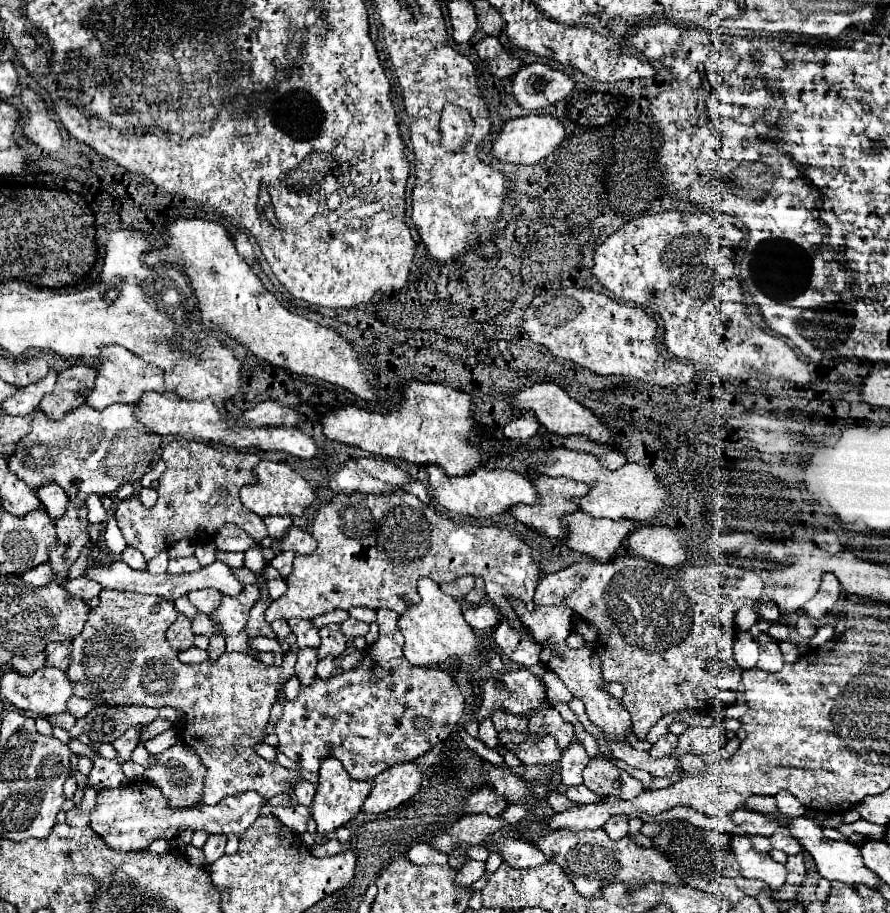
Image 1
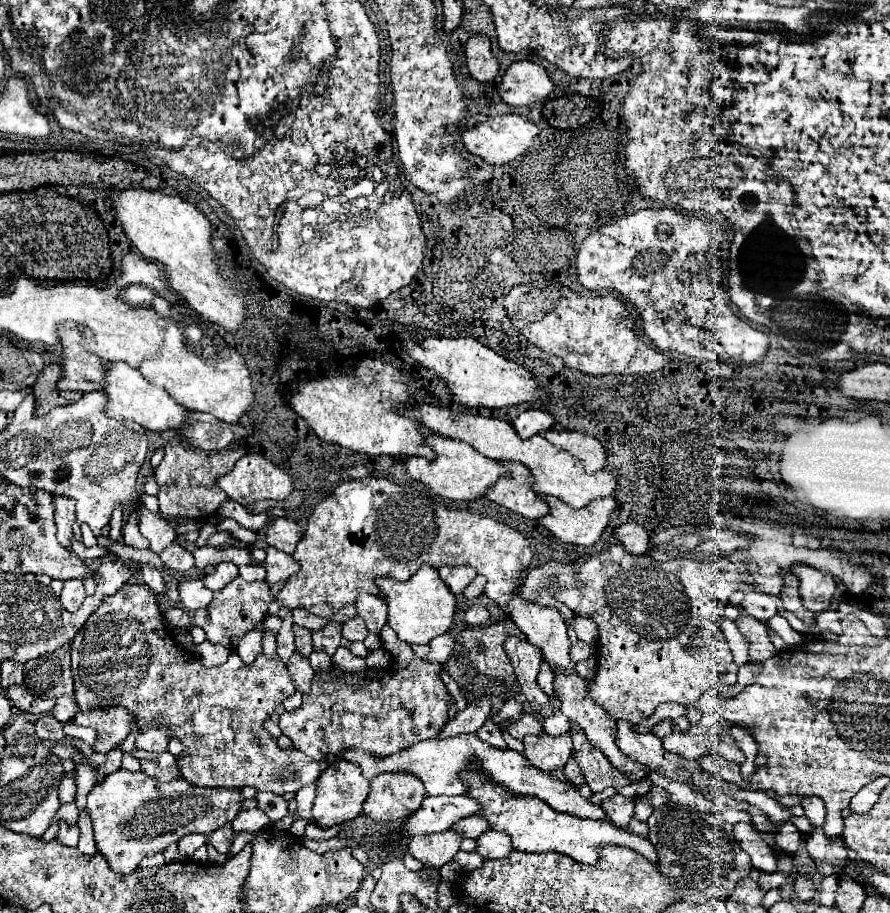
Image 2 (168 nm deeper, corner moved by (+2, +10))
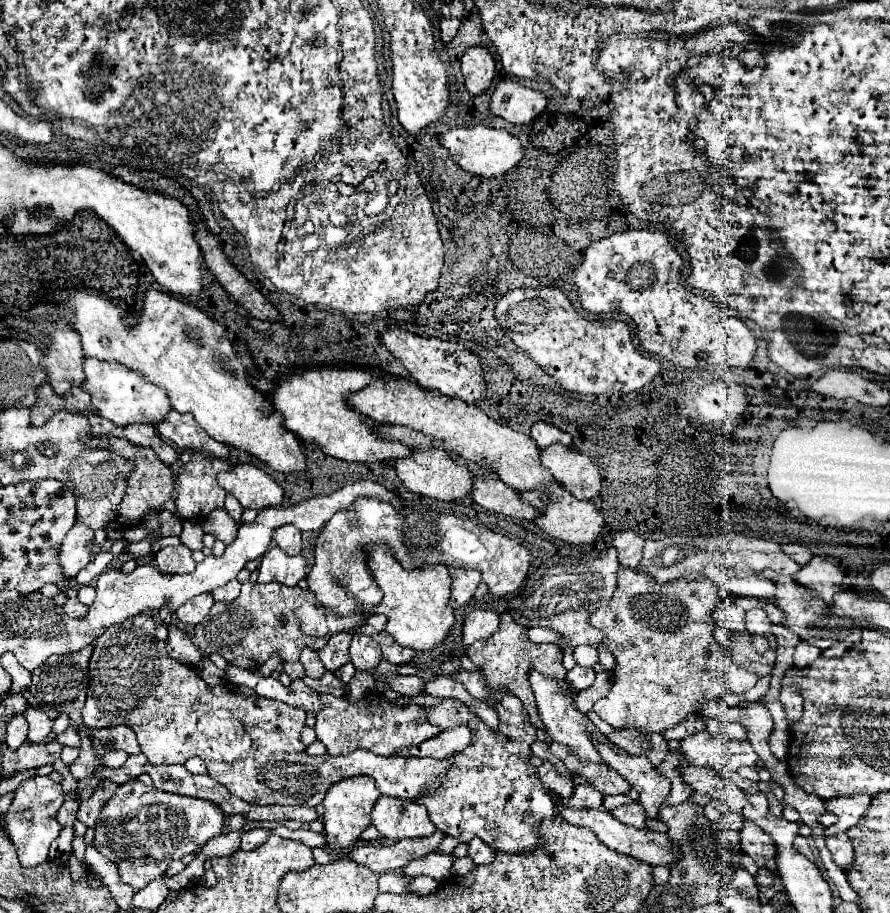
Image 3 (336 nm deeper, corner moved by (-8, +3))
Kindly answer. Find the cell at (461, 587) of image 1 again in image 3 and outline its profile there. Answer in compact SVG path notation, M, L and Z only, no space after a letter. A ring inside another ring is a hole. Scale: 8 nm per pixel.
M449 568L449 574L451 574L449 606L461 608L473 598L473 592L481 582L481 574L477 570L459 570L459 568Z

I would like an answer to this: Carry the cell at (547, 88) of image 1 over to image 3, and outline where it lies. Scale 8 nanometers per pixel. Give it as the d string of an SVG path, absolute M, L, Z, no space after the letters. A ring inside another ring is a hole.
M515 80L499 82L489 102L489 110L493 116L499 116L513 124L533 122L545 110L545 106L547 98L543 92L525 88Z

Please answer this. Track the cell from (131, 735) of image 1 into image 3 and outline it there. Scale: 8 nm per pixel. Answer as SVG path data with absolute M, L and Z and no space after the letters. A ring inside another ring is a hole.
M101 782L101 786L93 792L93 796L89 800L83 800L79 810L77 810L77 820L83 822L87 828L95 826L95 820L103 808L103 802L109 794L113 794L113 790L117 788L117 784L105 784Z

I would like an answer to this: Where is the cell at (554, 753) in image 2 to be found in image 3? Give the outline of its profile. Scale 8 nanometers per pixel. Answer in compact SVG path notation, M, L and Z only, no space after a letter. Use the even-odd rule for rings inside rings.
M543 762L543 766L537 768L537 778L543 782L547 792L555 794L561 800L561 804L567 806L569 796L571 796L573 786L575 786L573 780L565 780L565 778L557 776L557 772L553 770L553 764L549 764L549 762Z

